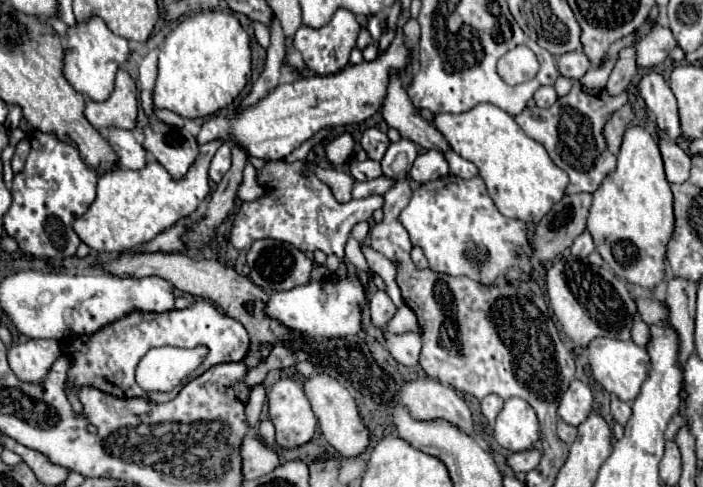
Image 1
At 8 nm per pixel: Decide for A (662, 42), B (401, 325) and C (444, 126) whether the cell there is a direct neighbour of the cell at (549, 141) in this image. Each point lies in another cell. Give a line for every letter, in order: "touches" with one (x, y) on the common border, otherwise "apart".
A: apart
B: apart
C: touches (546, 151)

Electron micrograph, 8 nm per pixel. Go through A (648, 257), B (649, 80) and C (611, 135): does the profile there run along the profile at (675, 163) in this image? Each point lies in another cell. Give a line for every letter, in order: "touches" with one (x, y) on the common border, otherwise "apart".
A: touches (662, 160)
B: touches (668, 138)
C: apart

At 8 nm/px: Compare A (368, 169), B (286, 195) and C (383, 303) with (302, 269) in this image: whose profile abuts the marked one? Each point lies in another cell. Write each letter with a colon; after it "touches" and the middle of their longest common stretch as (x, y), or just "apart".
A: apart
B: touches (281, 241)
C: apart

